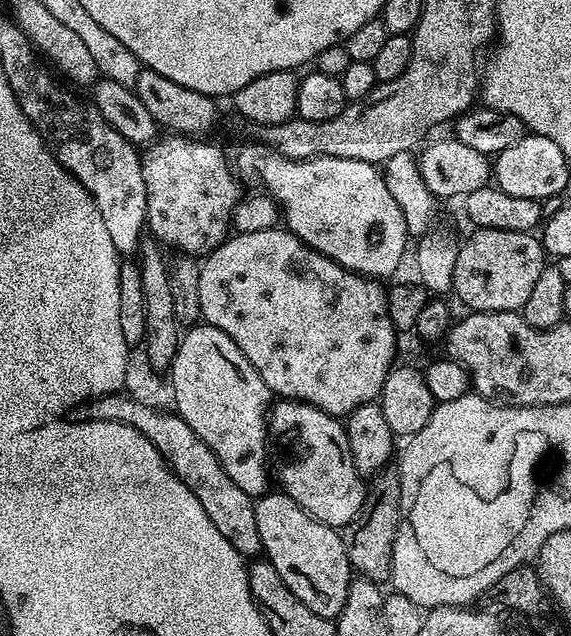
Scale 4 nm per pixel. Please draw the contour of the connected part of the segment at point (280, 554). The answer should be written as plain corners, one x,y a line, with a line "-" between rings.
283,491
265,493
255,500
254,507
265,558
310,611
335,620
345,606
354,577
343,536
335,528
313,518

